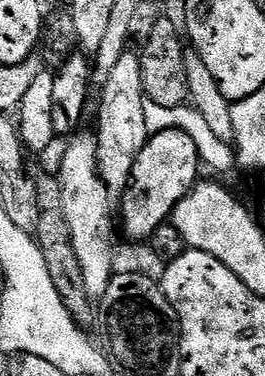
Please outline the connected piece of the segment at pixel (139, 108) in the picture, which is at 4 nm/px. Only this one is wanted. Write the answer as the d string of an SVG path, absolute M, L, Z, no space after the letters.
M125 51L116 67L104 80L101 107L99 109L99 133L95 138L98 147L99 173L112 192L124 192L140 151L147 145L151 130L147 121L147 100L141 77L140 56Z

